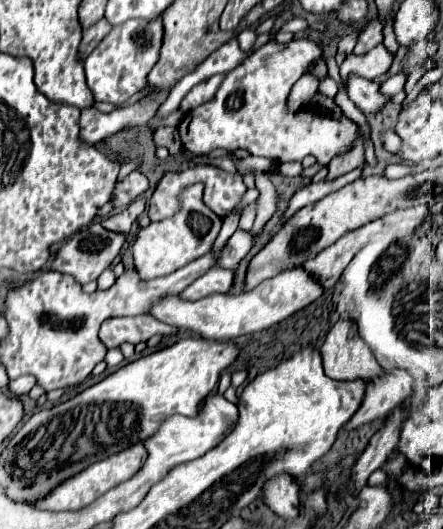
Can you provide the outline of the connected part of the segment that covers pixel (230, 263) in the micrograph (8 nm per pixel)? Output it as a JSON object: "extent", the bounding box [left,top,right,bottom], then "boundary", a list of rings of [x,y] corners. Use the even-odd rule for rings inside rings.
{"extent":[218,232,252,270],"boundary":[[[234,232],[232,238],[228,240],[226,248],[222,250],[222,256],[218,258],[220,266],[228,268],[228,270],[236,270],[240,260],[248,254],[248,250],[252,248],[252,238],[248,238],[248,232]]]}

